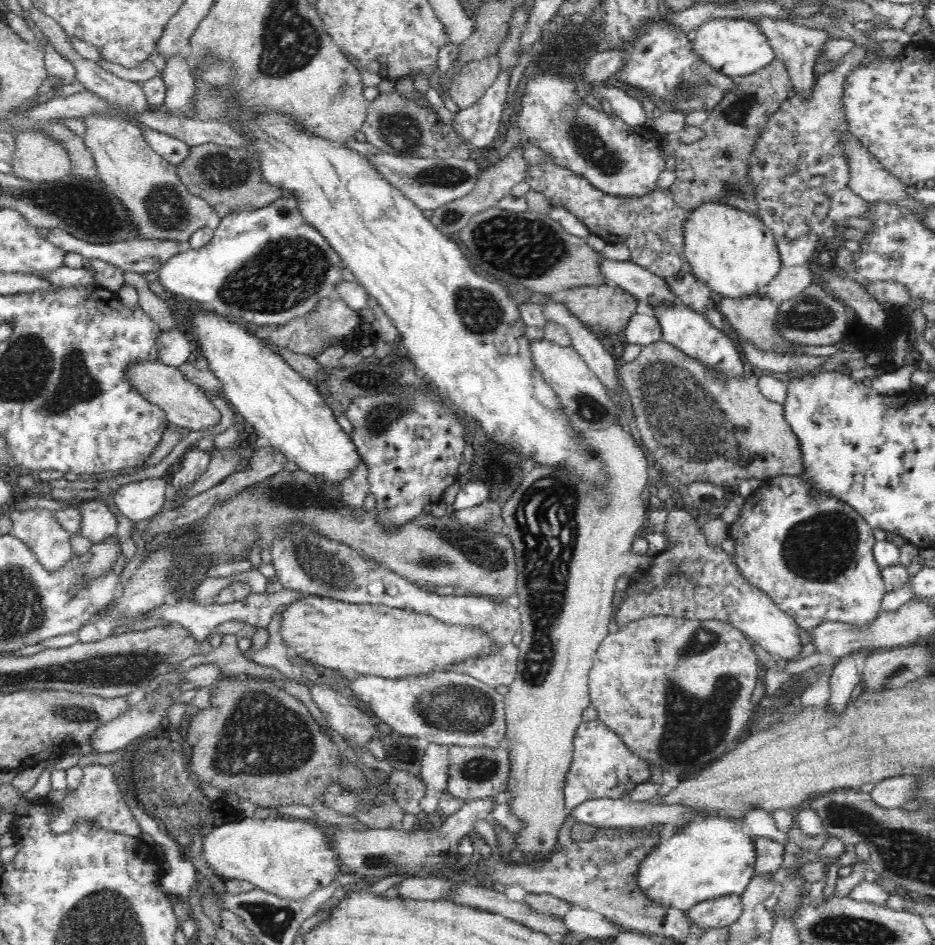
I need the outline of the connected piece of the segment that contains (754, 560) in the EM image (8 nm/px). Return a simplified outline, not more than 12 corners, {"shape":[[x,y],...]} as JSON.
{"shape":[[801,475],[730,526],[738,571],[796,624],[865,625],[874,529]]}

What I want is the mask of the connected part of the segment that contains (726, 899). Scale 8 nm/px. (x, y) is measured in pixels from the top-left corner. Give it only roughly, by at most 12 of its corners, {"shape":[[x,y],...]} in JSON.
{"shape":[[740,895],[714,897],[685,911],[698,928],[730,927],[743,911]]}

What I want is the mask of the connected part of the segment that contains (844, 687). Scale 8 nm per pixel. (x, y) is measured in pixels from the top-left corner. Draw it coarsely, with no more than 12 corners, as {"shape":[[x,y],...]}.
{"shape":[[856,654],[840,657],[830,684],[832,709],[843,711],[861,675]]}

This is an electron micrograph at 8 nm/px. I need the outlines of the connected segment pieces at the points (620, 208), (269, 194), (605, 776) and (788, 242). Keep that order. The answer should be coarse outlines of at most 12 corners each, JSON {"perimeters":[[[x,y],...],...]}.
{"perimeters":[[[551,160],[525,181],[629,261],[662,277],[688,308],[711,290],[685,257],[689,212],[669,189],[612,195]],[[214,143],[190,148],[177,170],[220,218],[284,193],[261,157]],[[600,719],[582,721],[564,812],[622,798],[651,768]],[[812,229],[804,237],[778,235],[782,264],[807,264],[820,244]]]}

